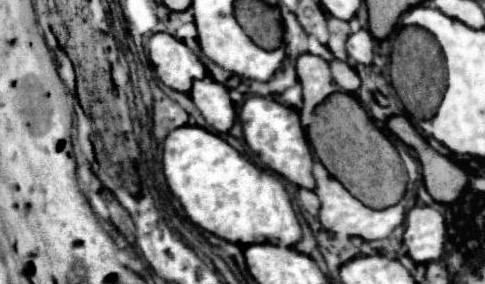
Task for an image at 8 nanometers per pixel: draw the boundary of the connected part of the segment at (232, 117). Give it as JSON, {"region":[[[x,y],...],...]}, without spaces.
{"region":[[[205,77],[193,83],[189,97],[193,99],[195,107],[201,111],[205,121],[215,131],[225,133],[233,127],[237,119],[237,111],[231,100],[229,89],[225,85],[217,83],[211,77]]]}

